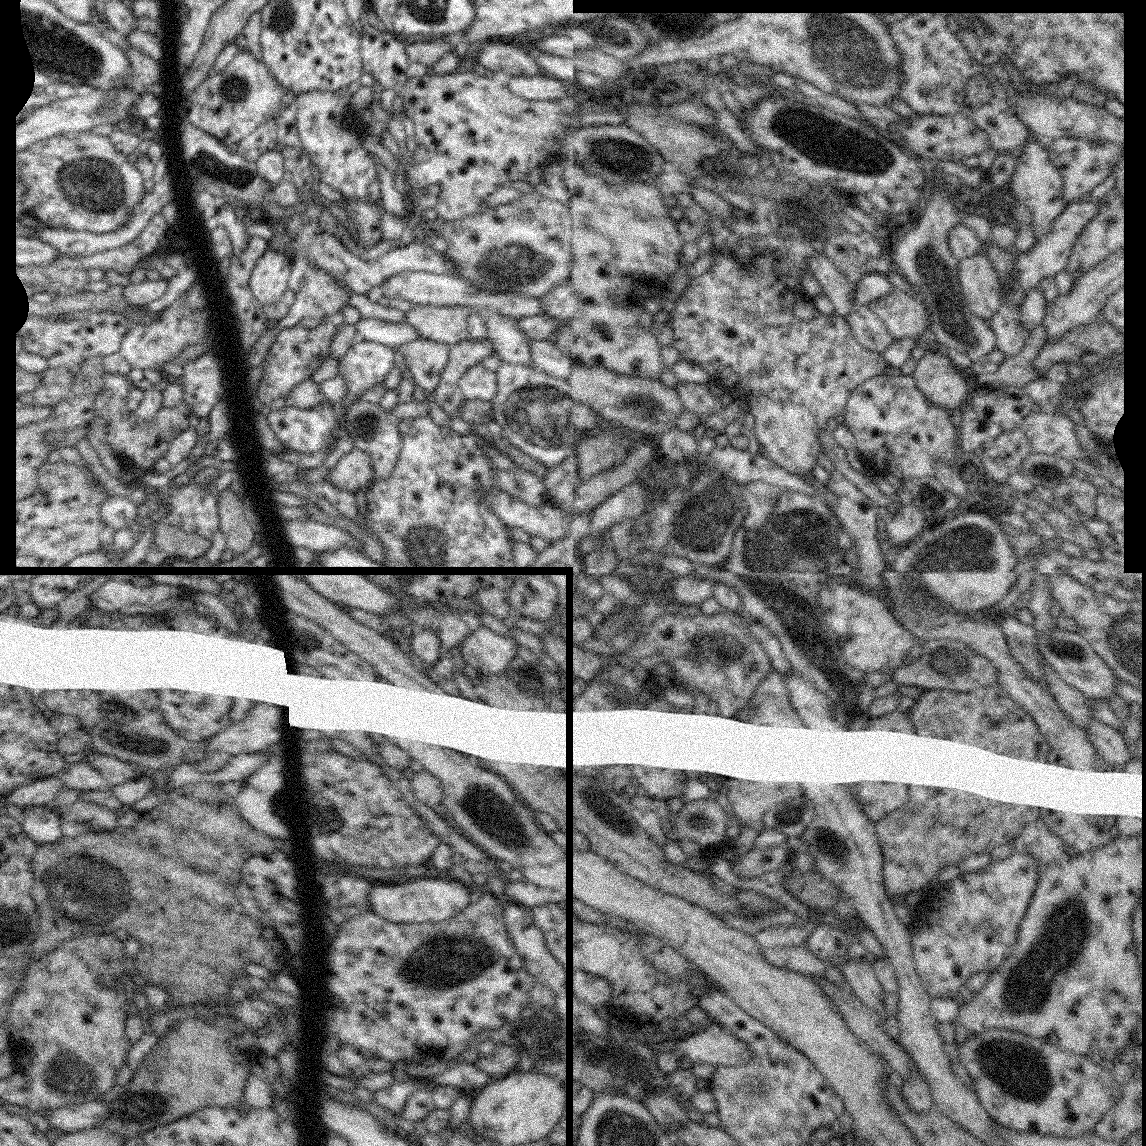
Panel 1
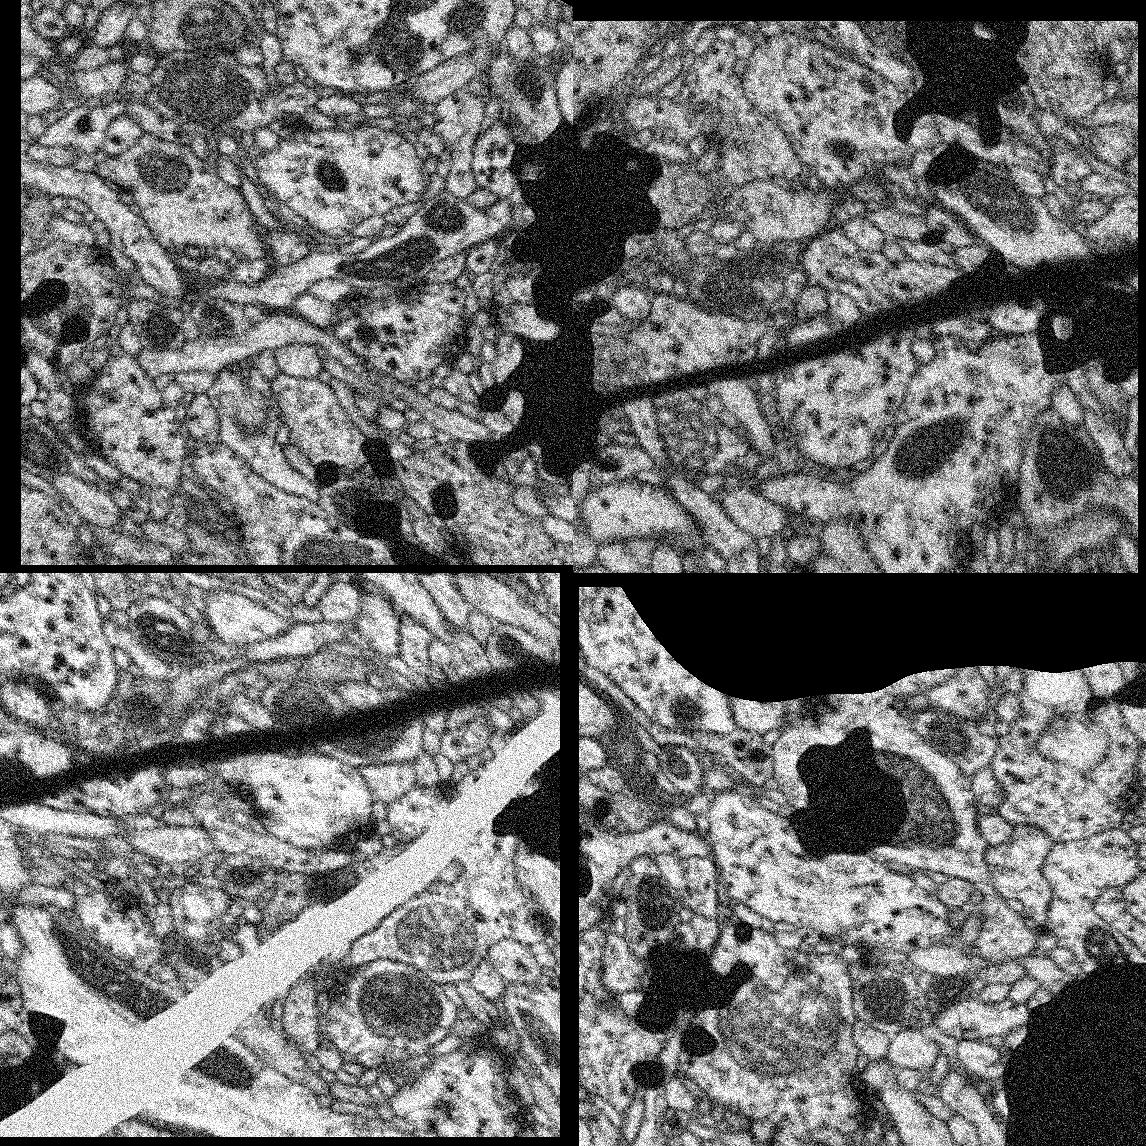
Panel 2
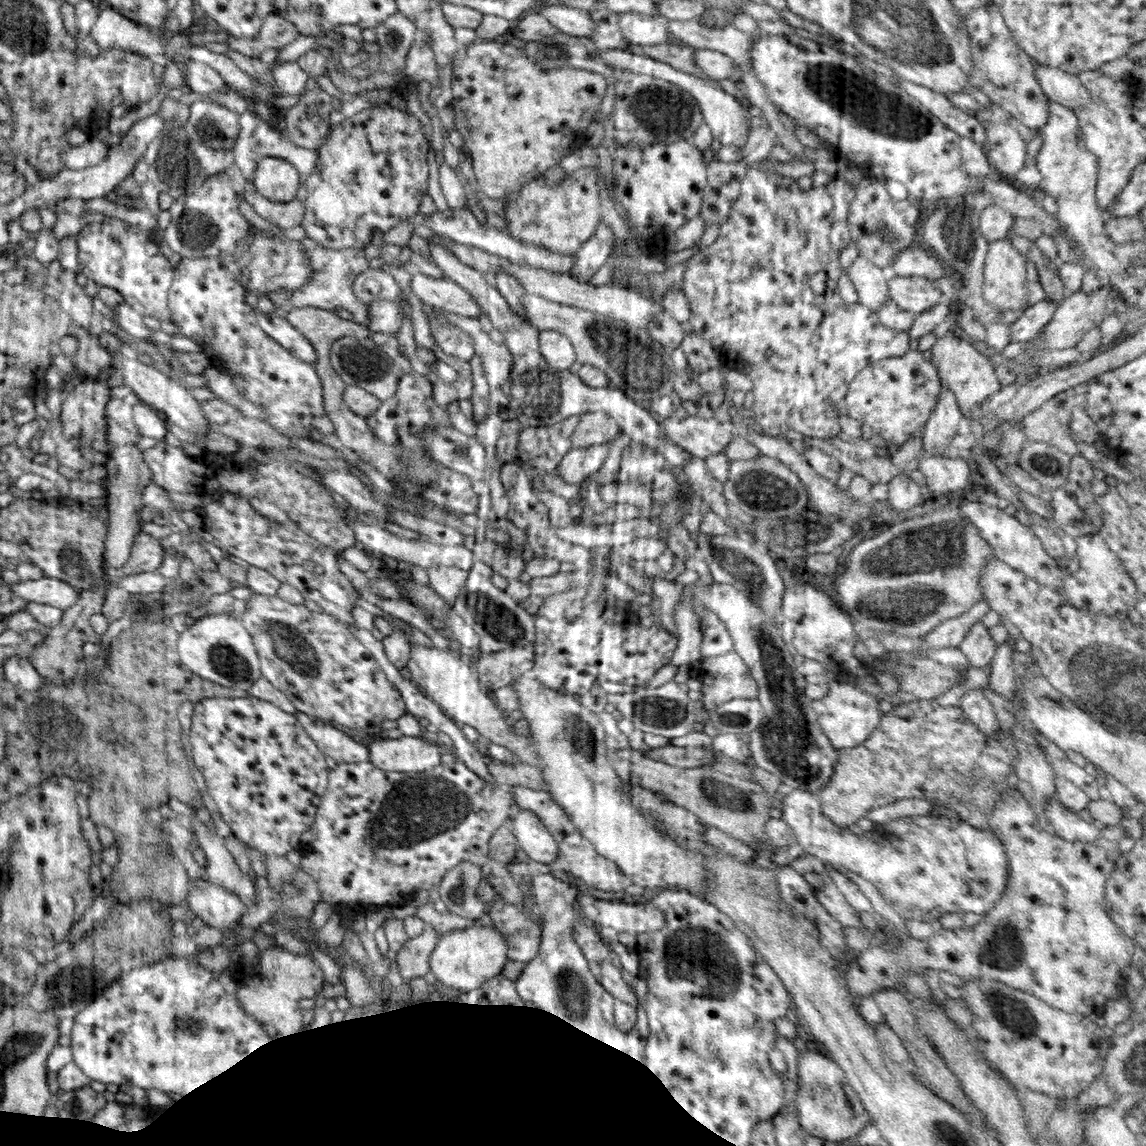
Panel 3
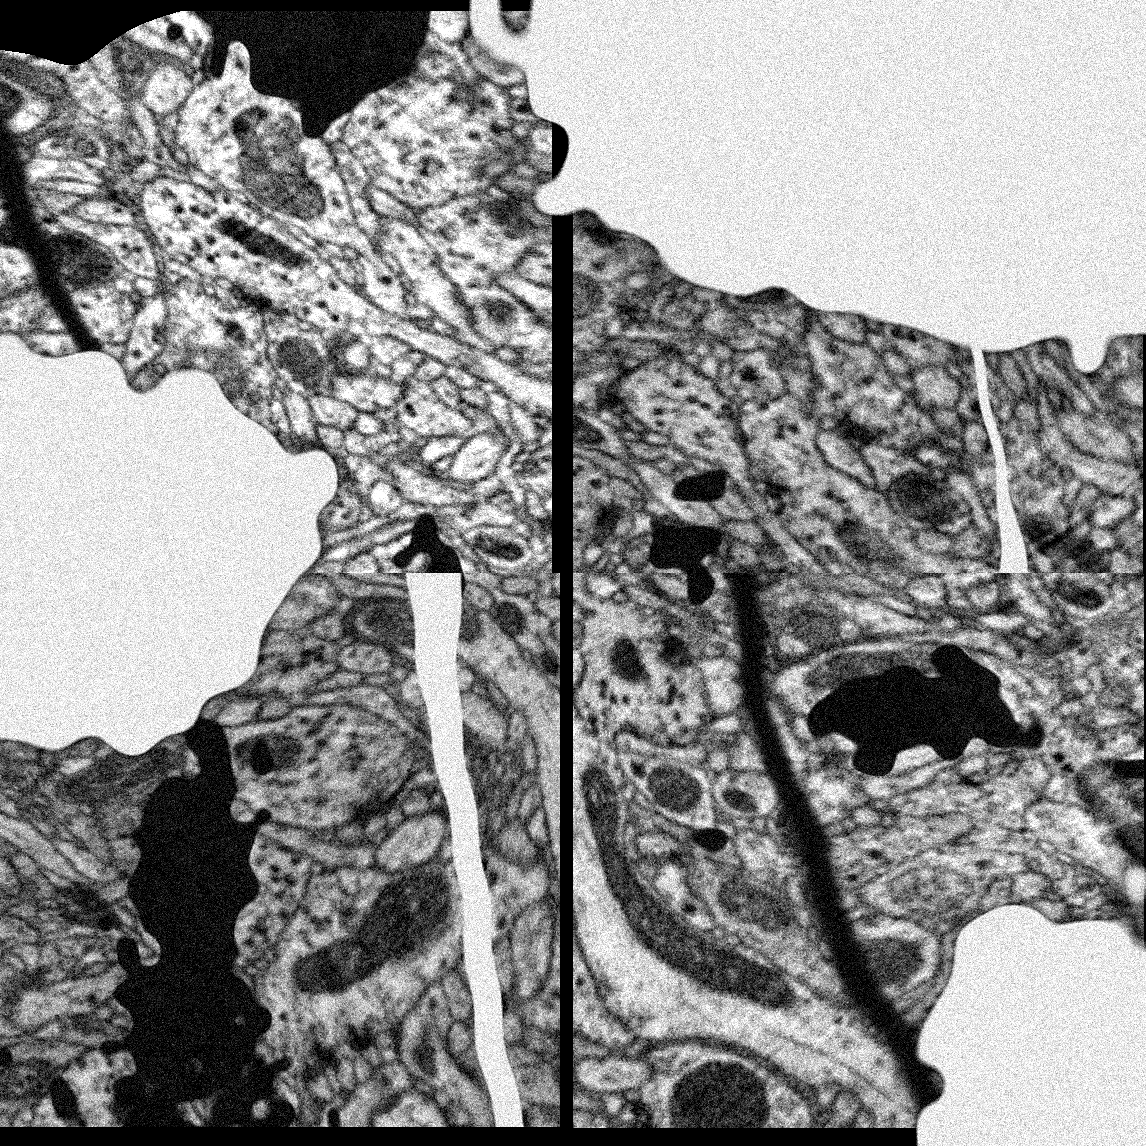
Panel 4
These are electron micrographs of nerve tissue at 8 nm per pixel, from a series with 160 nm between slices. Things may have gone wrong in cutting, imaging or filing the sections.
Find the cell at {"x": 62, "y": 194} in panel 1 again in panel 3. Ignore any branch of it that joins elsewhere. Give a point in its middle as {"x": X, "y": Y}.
{"x": 17, "y": 27}

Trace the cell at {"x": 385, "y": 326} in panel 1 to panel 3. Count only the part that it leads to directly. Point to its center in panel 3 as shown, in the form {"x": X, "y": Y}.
{"x": 442, "y": 294}

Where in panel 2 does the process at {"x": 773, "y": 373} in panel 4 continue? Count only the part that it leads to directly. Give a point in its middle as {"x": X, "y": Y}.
{"x": 203, "y": 422}

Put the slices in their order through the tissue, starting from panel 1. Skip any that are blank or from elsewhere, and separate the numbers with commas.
1, 3, 4, 2

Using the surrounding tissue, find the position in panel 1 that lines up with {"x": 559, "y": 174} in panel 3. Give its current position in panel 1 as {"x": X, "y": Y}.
{"x": 530, "y": 200}

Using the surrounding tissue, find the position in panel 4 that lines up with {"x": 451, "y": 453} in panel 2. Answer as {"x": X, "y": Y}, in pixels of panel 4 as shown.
{"x": 1019, "y": 434}

